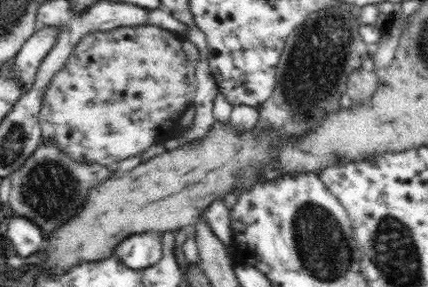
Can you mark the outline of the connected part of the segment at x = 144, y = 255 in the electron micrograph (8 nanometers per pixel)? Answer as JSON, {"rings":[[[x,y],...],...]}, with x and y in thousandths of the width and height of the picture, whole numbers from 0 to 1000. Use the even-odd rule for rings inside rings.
{"rings":[[[364,808],[311,815],[285,836],[262,889],[290,927],[332,944],[360,927],[379,899],[379,840],[379,819]]]}

